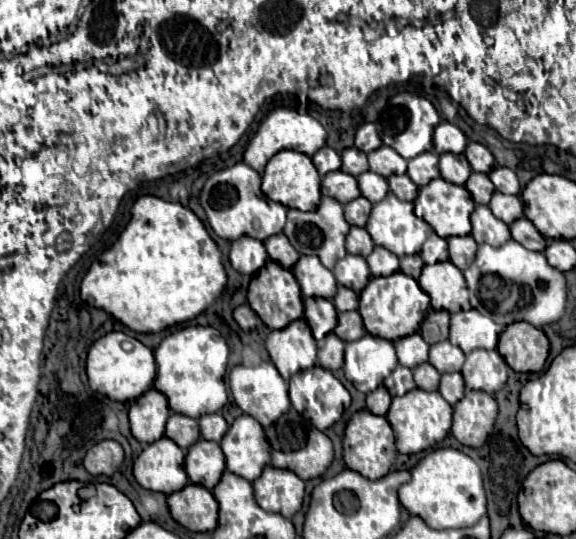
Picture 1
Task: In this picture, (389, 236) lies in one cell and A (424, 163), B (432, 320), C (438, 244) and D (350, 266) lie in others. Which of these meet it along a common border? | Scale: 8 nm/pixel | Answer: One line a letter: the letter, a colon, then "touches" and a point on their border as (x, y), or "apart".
A: apart
B: apart
C: touches (425, 240)
D: apart

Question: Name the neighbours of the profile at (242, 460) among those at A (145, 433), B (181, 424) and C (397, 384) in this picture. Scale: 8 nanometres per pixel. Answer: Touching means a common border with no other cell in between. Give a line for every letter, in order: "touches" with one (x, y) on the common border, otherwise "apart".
A: apart
B: apart
C: apart

